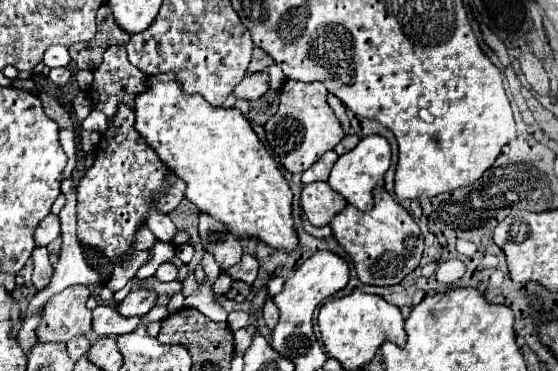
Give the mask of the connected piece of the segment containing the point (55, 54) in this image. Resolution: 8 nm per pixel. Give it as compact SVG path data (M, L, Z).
M52 45L46 53L44 53L44 65L46 67L62 67L62 65L68 65L70 63L70 55L68 55L68 49L62 47L62 45Z

